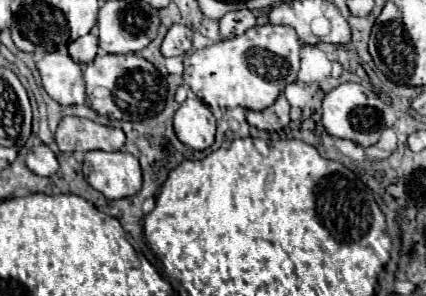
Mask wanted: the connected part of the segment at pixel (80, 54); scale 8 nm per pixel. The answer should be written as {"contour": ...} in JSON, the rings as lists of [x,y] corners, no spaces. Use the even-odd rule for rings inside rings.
{"contour":[[[94,33],[78,37],[76,41],[70,43],[68,51],[70,51],[70,57],[76,63],[90,63],[96,57],[96,51],[98,51],[98,37]]]}

